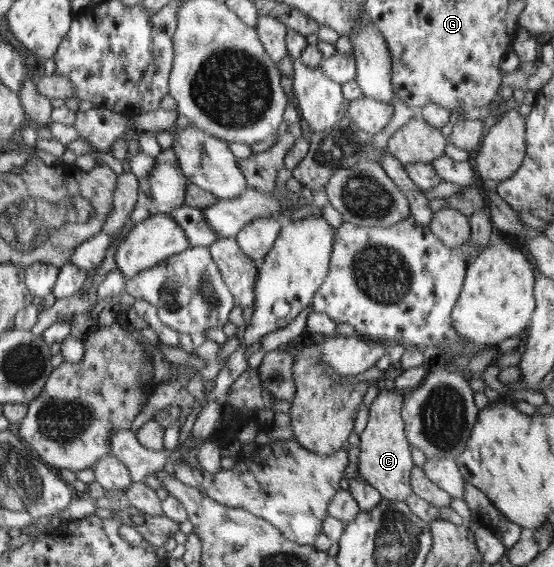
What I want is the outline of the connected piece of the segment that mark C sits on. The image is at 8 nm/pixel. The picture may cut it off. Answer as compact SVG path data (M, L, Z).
M396 389L378 392L369 409L367 426L359 435L358 472L375 490L379 491L382 498L387 500L402 501L413 493L411 471L414 465L410 444L404 431L405 423L401 416L406 393Z

